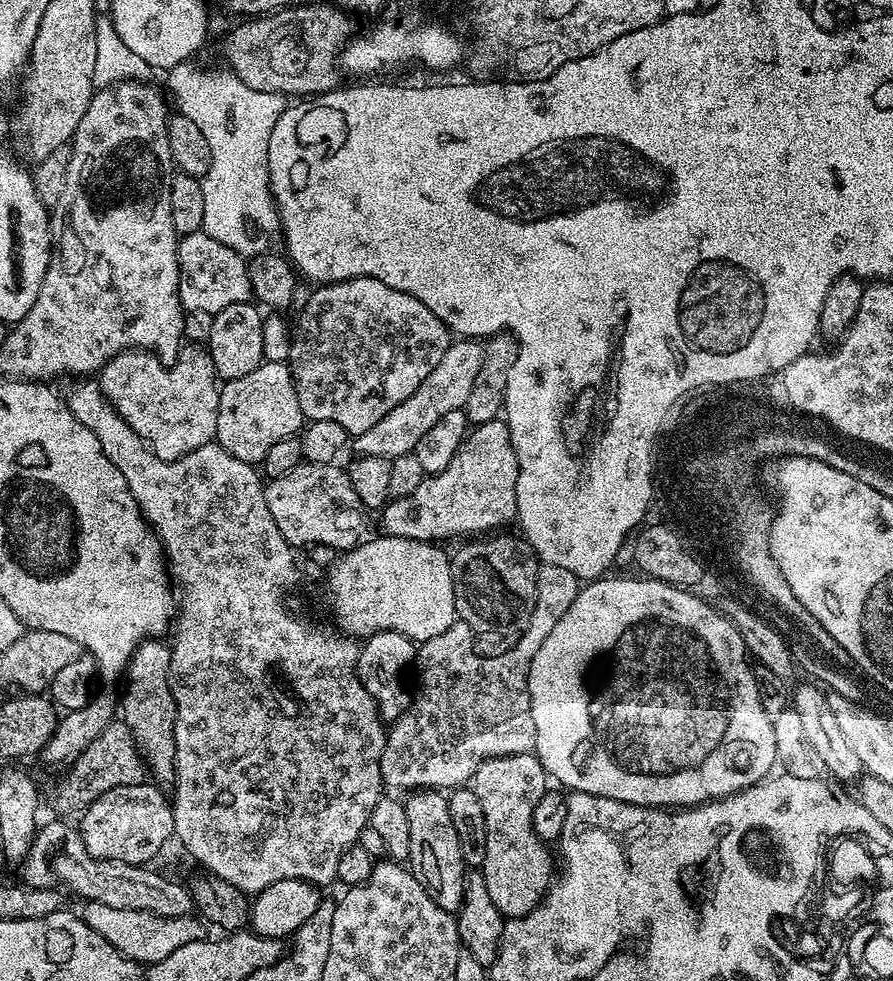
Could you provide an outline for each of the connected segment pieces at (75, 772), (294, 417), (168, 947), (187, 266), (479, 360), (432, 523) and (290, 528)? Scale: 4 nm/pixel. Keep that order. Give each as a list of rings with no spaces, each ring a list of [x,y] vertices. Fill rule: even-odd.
[[[122,722],[108,724],[102,734],[82,750],[80,756],[65,772],[68,773],[61,778],[60,785],[56,788],[56,808],[60,814],[83,813],[84,809],[89,808],[102,794],[118,786],[143,784],[146,780],[146,765],[140,748],[134,742],[130,730]]]
[[[269,360],[250,370],[246,378],[227,381],[221,387],[215,443],[234,454],[234,458],[256,466],[270,454],[270,446],[282,442],[282,438],[297,435],[305,423],[292,369],[287,363]]]
[[[93,900],[83,901],[79,906],[81,908],[78,908],[78,915],[86,922],[86,926],[90,926],[90,930],[102,934],[102,938],[106,938],[106,942],[110,942],[114,950],[118,950],[126,958],[136,960],[140,964],[162,962],[170,958],[170,954],[174,954],[178,946],[186,946],[186,942],[202,940],[206,936],[205,921],[192,914],[159,916],[146,910],[118,910],[115,906],[106,906],[106,902]]]
[[[203,230],[189,236],[180,236],[179,242],[180,304],[185,313],[215,314],[226,310],[226,306],[243,304],[253,299],[248,277],[249,261],[245,257],[230,250],[230,246],[210,238],[210,234]]]
[[[456,338],[449,343],[442,360],[421,385],[404,402],[394,407],[384,418],[365,433],[352,436],[350,448],[356,456],[377,456],[392,460],[407,452],[415,452],[418,442],[438,426],[442,418],[451,412],[459,412],[474,390],[474,378],[484,365],[484,344],[476,338]]]
[[[497,418],[485,424],[475,425],[464,437],[458,454],[454,454],[454,462],[446,466],[446,470],[425,475],[422,486],[414,490],[414,494],[406,494],[389,499],[382,509],[384,515],[383,531],[390,536],[407,540],[427,540],[444,542],[452,534],[488,533],[497,531],[496,526],[508,524],[517,519],[516,487],[518,486],[518,458],[514,454],[514,446],[510,438],[510,430],[503,419]]]
[[[301,462],[286,474],[267,481],[264,497],[282,538],[293,549],[307,549],[314,544],[330,546],[337,550],[355,548],[369,535],[369,509],[354,490],[347,471],[339,463],[310,464]],[[368,532],[368,533],[367,533]]]

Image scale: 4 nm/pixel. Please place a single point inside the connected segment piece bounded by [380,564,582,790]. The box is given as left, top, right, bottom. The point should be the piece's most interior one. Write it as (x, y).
(468, 708)

